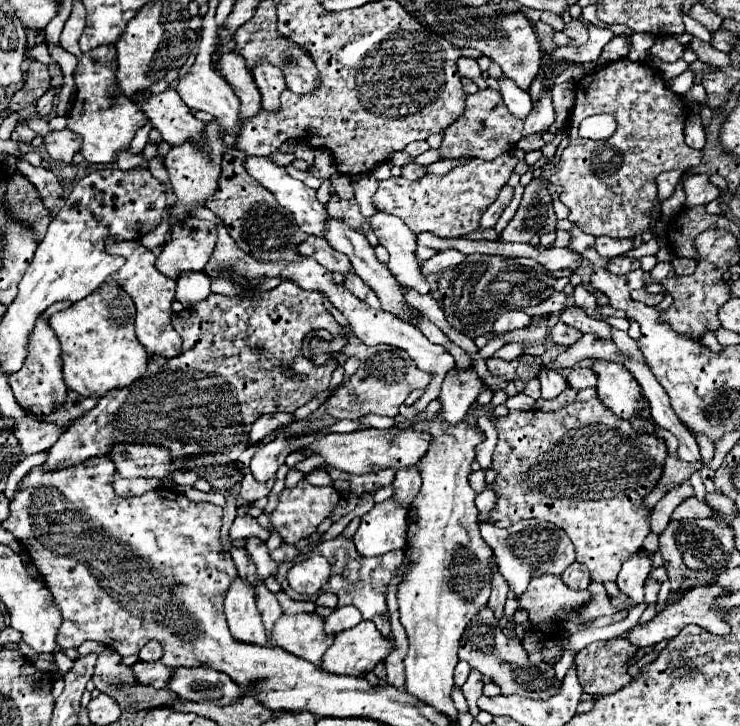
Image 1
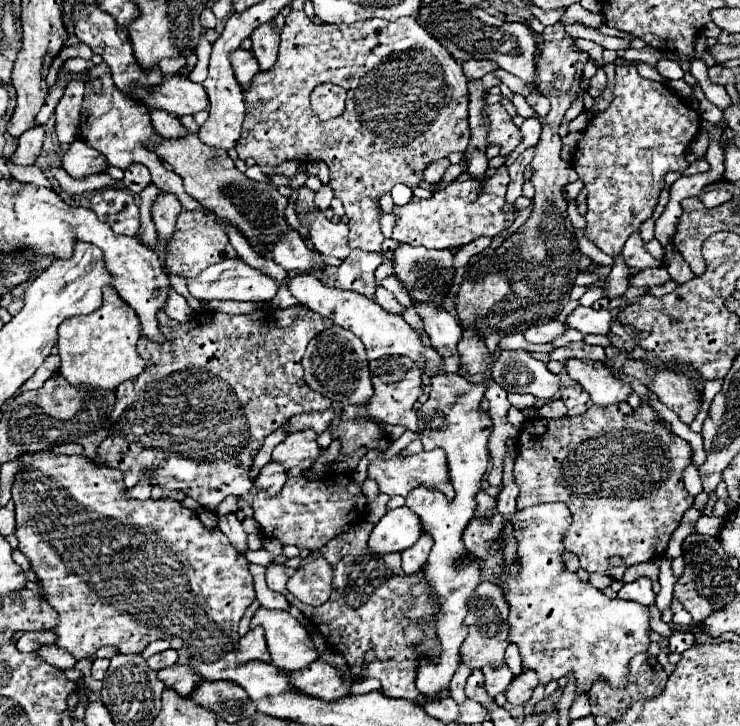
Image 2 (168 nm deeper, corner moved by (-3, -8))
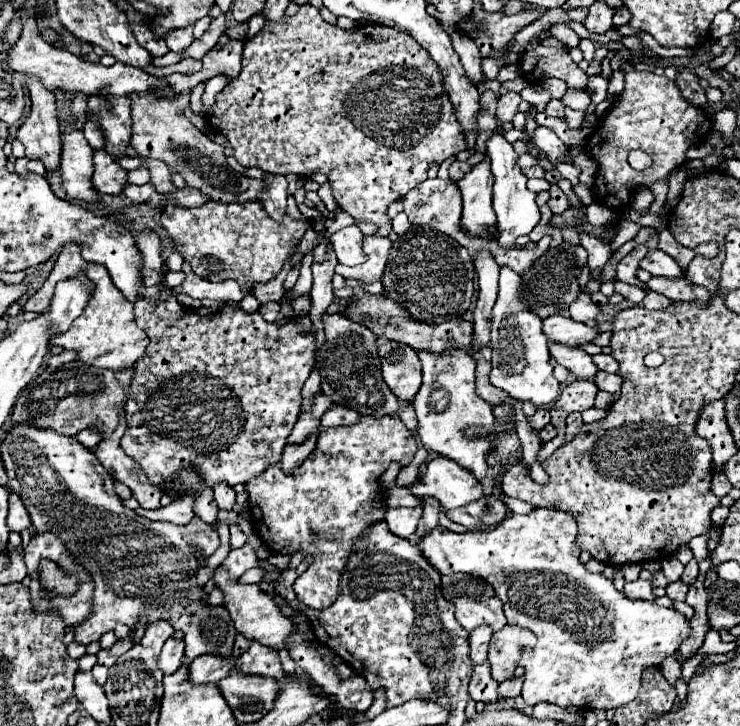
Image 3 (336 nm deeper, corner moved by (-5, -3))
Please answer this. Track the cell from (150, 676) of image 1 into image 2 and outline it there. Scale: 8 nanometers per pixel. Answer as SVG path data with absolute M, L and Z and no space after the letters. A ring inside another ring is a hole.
M173 665L173 667L161 669L161 671L157 671L157 677L161 683L165 683L165 687L175 689L181 697L191 695L193 687L197 683L201 683L201 679L197 679L197 675L191 675L191 669L183 667L183 665Z

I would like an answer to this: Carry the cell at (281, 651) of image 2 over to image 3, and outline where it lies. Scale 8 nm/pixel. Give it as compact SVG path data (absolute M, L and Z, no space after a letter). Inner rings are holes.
M217 566L215 574L213 574L213 584L223 592L225 596L225 608L229 612L229 616L233 618L233 624L235 624L235 630L239 634L243 634L247 640L257 640L265 646L277 646L277 648L287 648L285 646L285 638L289 636L289 630L291 630L291 622L289 618L281 616L279 608L275 606L273 598L265 592L261 592L259 584L239 584L237 578L231 578L227 574L225 568Z

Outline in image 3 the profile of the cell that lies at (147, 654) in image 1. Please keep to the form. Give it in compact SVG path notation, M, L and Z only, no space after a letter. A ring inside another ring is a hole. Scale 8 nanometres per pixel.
M169 638L163 646L161 658L159 658L159 666L165 674L173 674L181 664L183 664L183 650L185 650L185 642L177 640L177 638Z

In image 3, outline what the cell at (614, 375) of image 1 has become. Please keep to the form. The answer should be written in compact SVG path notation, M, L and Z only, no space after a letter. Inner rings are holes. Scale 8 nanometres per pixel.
M549 342L549 352L561 366L565 366L577 378L585 378L585 380L593 382L593 378L597 374L597 366L593 364L593 360L587 352L583 352L581 348L571 348L571 346L559 344L559 342Z

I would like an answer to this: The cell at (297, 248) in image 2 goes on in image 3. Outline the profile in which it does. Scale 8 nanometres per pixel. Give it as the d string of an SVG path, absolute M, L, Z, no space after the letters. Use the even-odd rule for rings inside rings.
M265 174L263 178L265 182L265 192L259 196L267 214L273 220L279 220L281 216L285 216L285 208L287 208L287 180L281 174Z

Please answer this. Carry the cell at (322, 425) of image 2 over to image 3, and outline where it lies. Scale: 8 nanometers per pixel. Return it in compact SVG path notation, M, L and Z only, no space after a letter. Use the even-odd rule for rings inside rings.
M335 406L333 410L325 412L321 418L321 426L323 428L331 428L331 426L351 426L353 422L359 422L359 412L345 408L345 406Z

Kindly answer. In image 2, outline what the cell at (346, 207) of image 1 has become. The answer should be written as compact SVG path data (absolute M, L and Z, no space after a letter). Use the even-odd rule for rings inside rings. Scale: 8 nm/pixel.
M291 11L281 31L279 59L275 67L255 75L251 91L245 91L243 97L247 117L237 143L239 159L245 161L253 157L259 167L279 165L285 159L303 163L325 161L331 171L329 185L333 187L335 197L341 199L345 215L349 217L349 247L361 251L381 251L385 237L379 227L379 197L391 191L397 183L417 187L427 163L447 157L453 151L465 151L471 137L467 121L469 93L463 69L413 17L399 17L397 21L373 17L351 25L317 25L305 11ZM323 81L341 85L347 91L343 115L329 121L319 121L309 109L309 93Z

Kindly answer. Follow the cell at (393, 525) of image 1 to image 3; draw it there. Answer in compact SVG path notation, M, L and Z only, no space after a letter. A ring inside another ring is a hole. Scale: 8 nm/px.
M421 506L415 508L389 508L385 514L385 522L389 530L399 538L411 538L423 514Z

